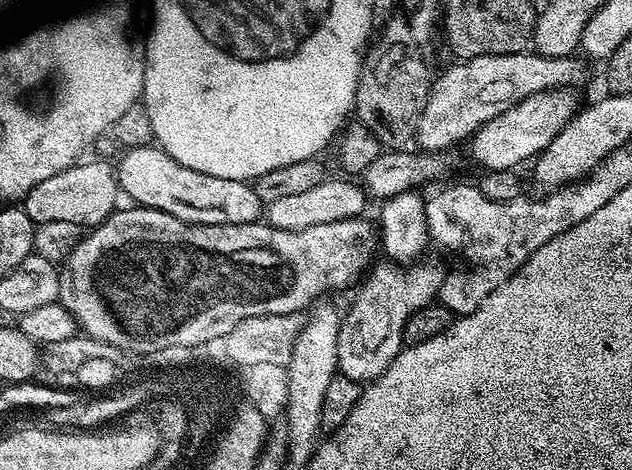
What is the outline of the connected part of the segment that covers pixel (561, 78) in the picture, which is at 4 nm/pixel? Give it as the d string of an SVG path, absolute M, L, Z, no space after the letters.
M536 52L511 54L484 54L458 61L438 79L434 79L430 87L427 107L420 117L417 129L416 143L426 153L442 153L453 148L457 142L465 141L487 122L501 115L517 103L521 103L527 96L538 94L541 91L569 88L576 86L583 78L583 68L576 57L543 57Z

